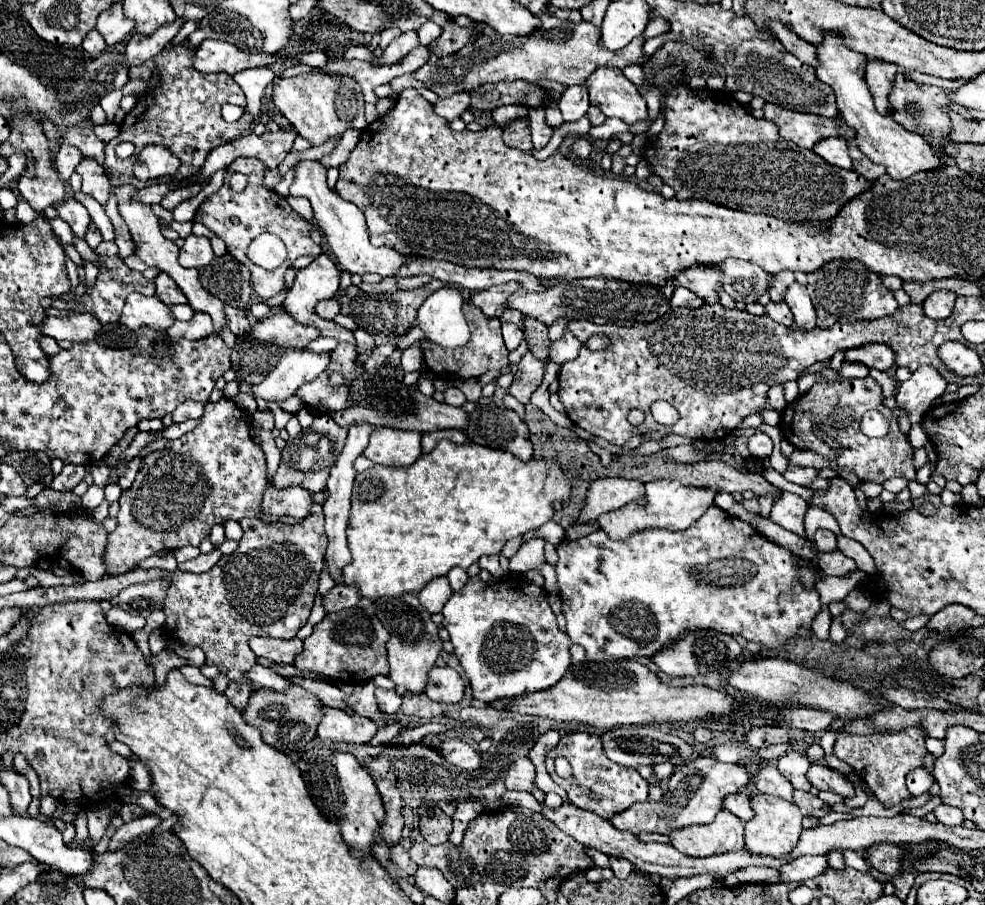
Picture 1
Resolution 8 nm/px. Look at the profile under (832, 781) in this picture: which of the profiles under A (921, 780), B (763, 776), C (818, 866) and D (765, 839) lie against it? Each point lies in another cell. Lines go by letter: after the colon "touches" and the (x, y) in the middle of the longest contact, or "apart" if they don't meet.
A: apart
B: apart
C: apart
D: apart

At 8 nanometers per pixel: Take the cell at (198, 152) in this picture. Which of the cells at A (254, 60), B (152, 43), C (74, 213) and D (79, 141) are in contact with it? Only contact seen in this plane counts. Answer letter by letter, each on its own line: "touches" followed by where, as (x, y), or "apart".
A: touches (205, 72)
B: touches (147, 60)
C: apart
D: touches (105, 154)

